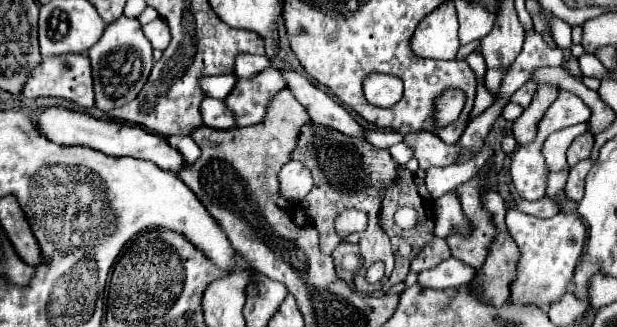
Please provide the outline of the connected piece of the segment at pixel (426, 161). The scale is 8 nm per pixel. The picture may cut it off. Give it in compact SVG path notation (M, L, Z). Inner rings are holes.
M419 129L419 131L411 131L405 135L405 145L413 149L419 167L421 169L429 169L429 167L445 167L455 163L457 145L445 145L439 135L435 131L427 131L427 129Z

